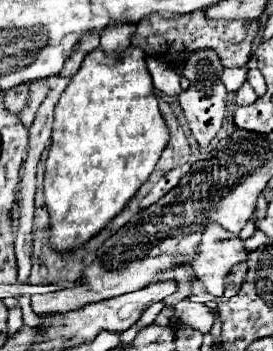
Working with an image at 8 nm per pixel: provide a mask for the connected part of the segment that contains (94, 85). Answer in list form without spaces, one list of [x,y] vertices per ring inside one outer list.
[[[129,46],[121,54],[105,54],[101,48],[89,52],[79,72],[69,80],[55,108],[53,144],[45,168],[45,204],[51,216],[51,244],[61,252],[83,246],[103,226],[107,226],[153,172],[165,144],[169,128],[157,108],[157,98],[147,70],[145,52]]]

